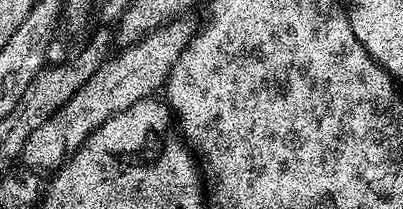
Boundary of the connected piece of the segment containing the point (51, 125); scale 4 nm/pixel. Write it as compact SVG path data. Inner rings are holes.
M179 18L162 24L154 29L148 36L142 37L138 43L125 47L117 57L116 55L104 63L90 82L82 86L65 105L61 106L55 114L42 123L25 144L22 153L22 164L28 170L41 170L49 168L55 170L100 129L112 116L124 112L140 100L149 99L153 94L165 87L168 75L178 62L178 58L192 41L194 28Z

